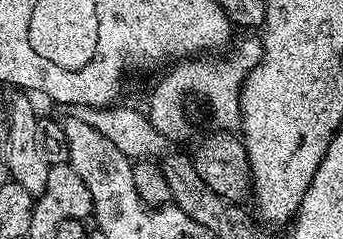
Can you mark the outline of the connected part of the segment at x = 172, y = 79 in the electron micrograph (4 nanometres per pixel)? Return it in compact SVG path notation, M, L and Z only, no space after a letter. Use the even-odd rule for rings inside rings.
M254 37L244 40L243 43L236 43L233 44L234 52L219 63L213 63L210 60L213 58L210 57L187 57L175 62L169 68L171 71L155 85L154 92L150 95L148 114L152 125L156 125L156 129L166 138L167 144L174 145L184 142L185 139L195 138L194 123L190 120L189 109L186 108L186 95L190 99L203 99L206 102L206 107L214 118L215 128L234 129L239 126L242 118L240 109L242 82L262 55L262 40Z

